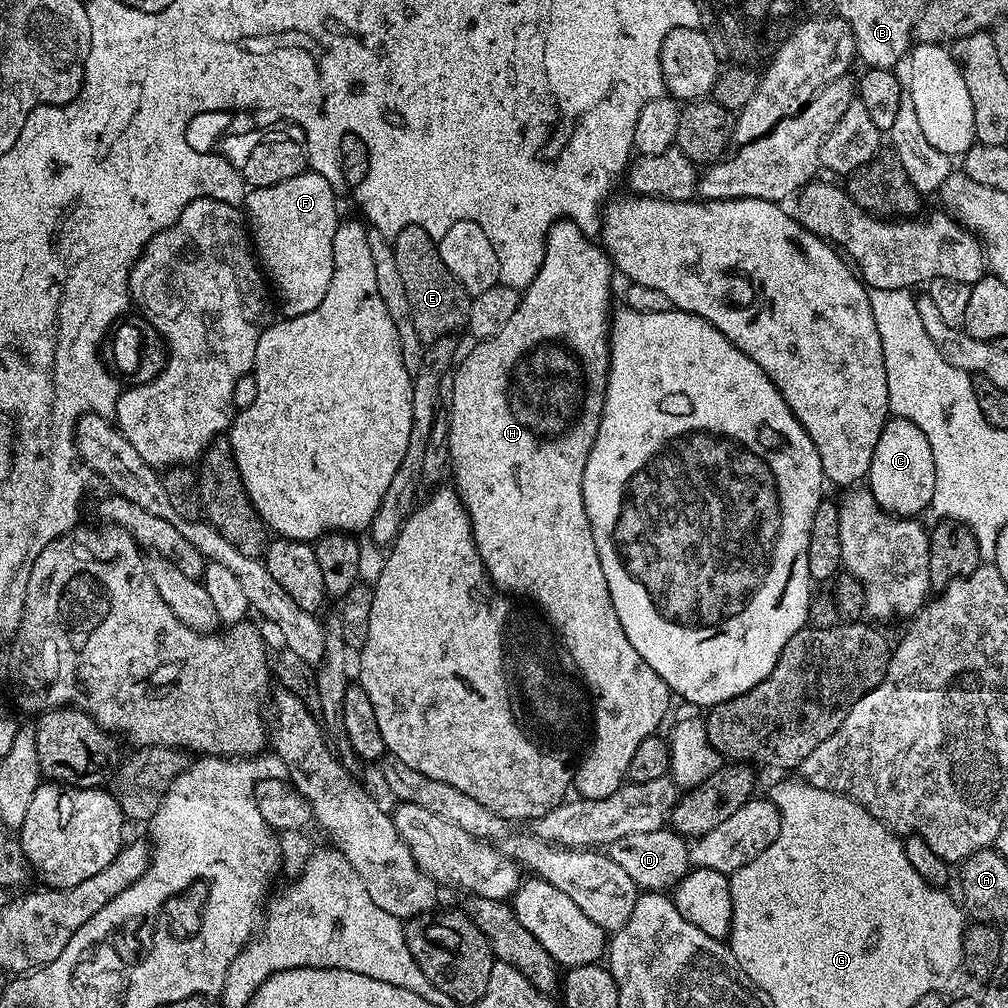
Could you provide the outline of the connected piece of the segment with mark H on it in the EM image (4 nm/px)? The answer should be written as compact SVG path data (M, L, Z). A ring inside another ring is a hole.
M557 220L552 229L548 231L548 240L544 243L542 266L532 285L523 289L518 310L514 310L514 314L510 314L510 318L504 323L502 330L498 330L498 334L494 334L488 340L479 341L475 345L476 349L464 361L461 359L455 365L454 398L449 418L450 476L456 479L454 481L456 493L459 494L460 501L468 511L476 549L482 558L484 569L488 572L489 581L501 593L511 594L513 597L529 596L537 604L535 607L546 617L547 623L554 629L560 643L564 645L564 649L568 651L572 661L575 662L576 671L582 677L591 699L592 696L596 699L594 735L591 737L586 755L581 759L574 773L575 795L586 800L606 798L610 794L614 794L614 790L618 790L621 784L625 783L634 749L642 742L642 738L653 735L659 729L656 727L663 722L664 715L668 712L668 699L670 699L666 682L662 678L658 678L658 674L654 674L654 670L650 670L650 666L642 658L642 654L638 654L638 650L634 650L634 646L630 646L630 638L626 638L626 630L622 630L622 622L618 622L618 610L614 610L614 602L610 598L608 579L602 570L598 546L594 546L592 521L586 514L586 502L582 490L586 458L590 458L590 446L594 446L594 438L600 429L600 415L604 409L606 390L608 389L608 371L610 370L608 333L610 331L610 313L614 308L614 303L612 304L612 276L614 277L614 265L608 259L608 254L603 247L584 236L580 227L572 220Z

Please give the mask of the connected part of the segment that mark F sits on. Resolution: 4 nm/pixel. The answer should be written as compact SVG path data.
M306 170L274 186L253 188L242 205L259 267L273 285L280 287L285 317L310 314L326 298L334 274L336 192L322 173L312 171Z

